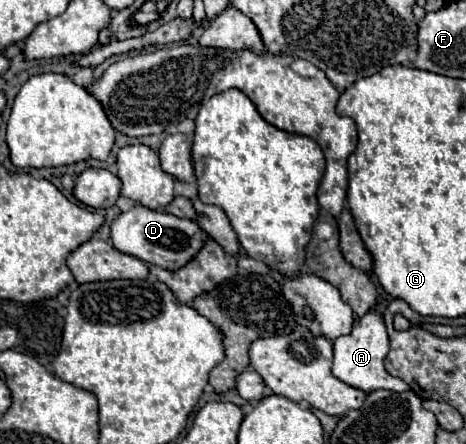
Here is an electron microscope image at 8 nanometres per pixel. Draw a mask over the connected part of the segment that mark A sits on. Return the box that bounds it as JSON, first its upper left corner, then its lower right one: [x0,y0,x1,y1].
[333,308,409,392]

